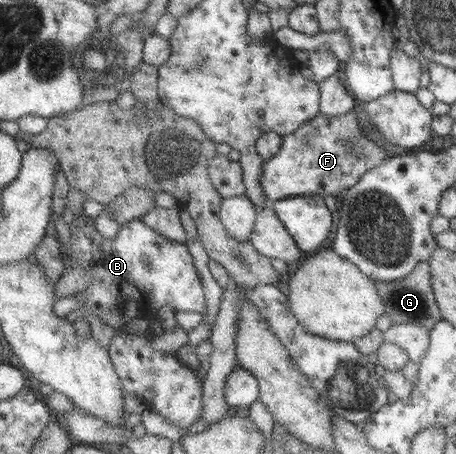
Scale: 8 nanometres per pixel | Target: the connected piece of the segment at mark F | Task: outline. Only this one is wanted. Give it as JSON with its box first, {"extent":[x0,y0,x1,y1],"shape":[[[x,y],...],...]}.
{"extent":[261,110,391,203],"shape":[[[351,110],[337,117],[319,113],[317,118],[303,124],[295,134],[285,136],[281,151],[275,157],[263,161],[265,172],[261,176],[261,185],[267,199],[274,203],[307,194],[343,196],[369,170],[391,158],[382,145],[367,139],[361,130],[357,113]]]}

